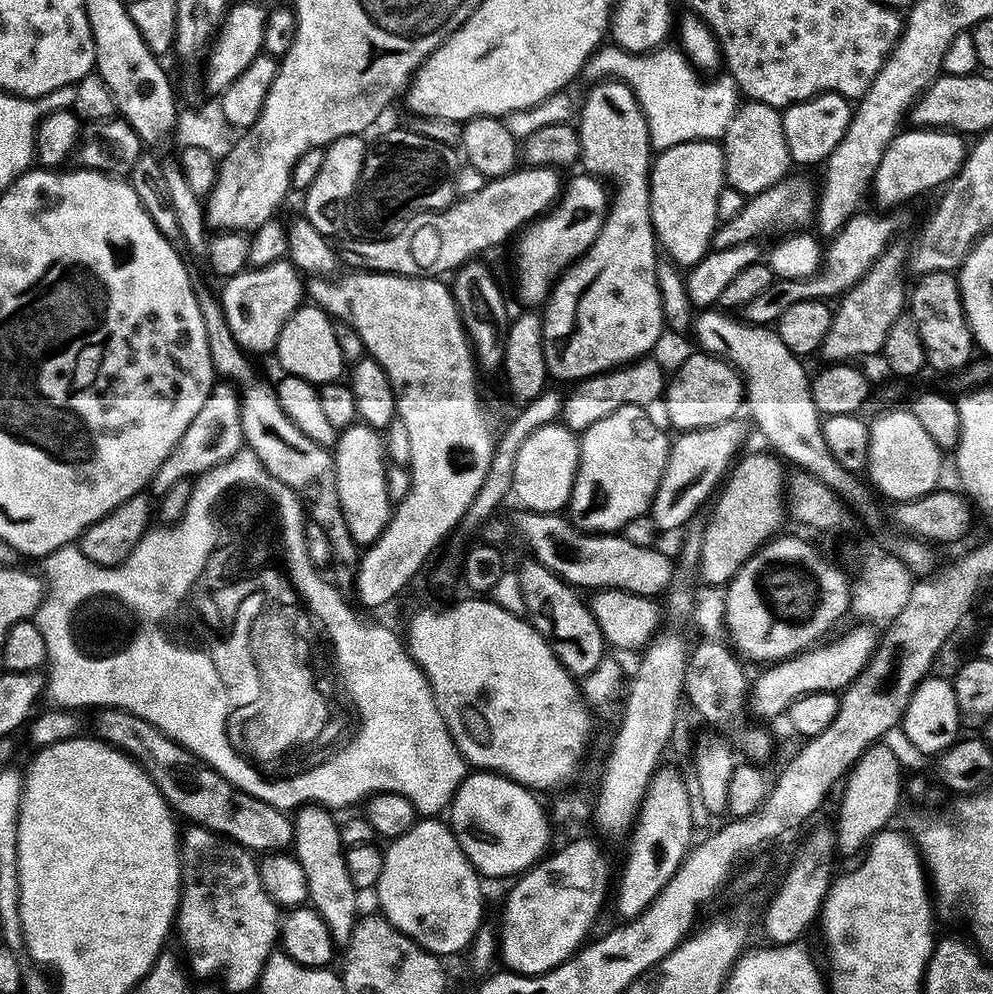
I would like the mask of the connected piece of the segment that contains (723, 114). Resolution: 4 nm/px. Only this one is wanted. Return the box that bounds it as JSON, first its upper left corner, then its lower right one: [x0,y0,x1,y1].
[620,46,742,149]

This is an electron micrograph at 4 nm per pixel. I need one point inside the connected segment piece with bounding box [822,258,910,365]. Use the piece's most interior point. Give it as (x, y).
(859, 328)

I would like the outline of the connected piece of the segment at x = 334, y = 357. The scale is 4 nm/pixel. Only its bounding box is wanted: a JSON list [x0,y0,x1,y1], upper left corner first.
[274,306,346,384]

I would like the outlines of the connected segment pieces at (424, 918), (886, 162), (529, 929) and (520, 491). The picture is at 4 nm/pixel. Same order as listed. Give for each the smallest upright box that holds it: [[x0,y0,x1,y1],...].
[[374,818,484,958],[874,128,970,210],[498,840,614,976],[512,423,580,514]]

